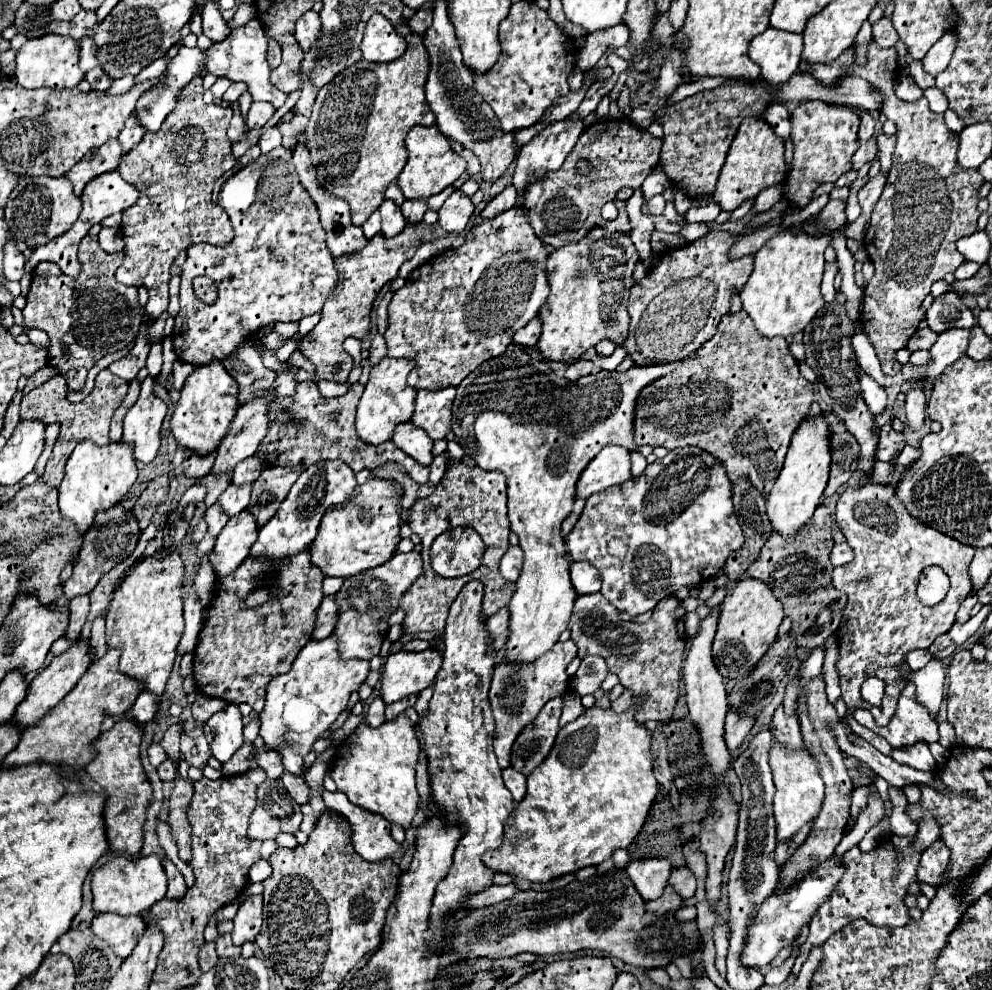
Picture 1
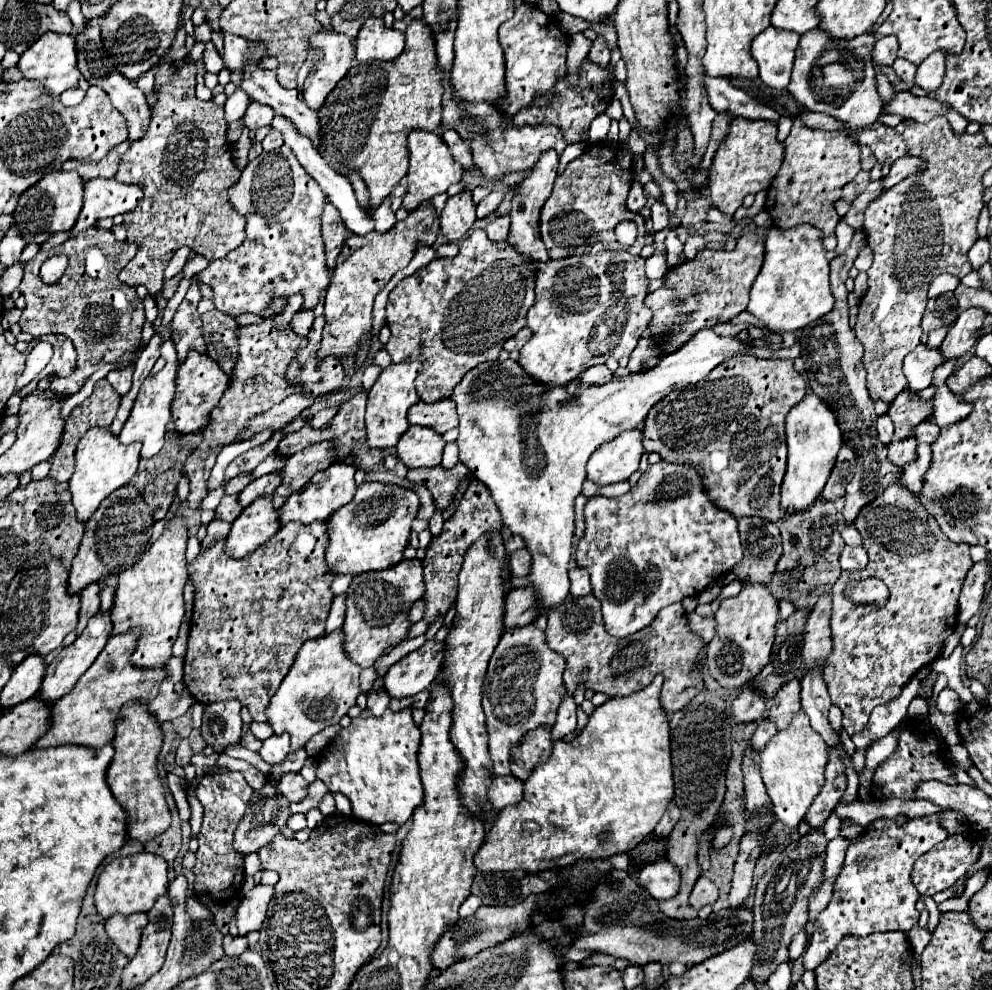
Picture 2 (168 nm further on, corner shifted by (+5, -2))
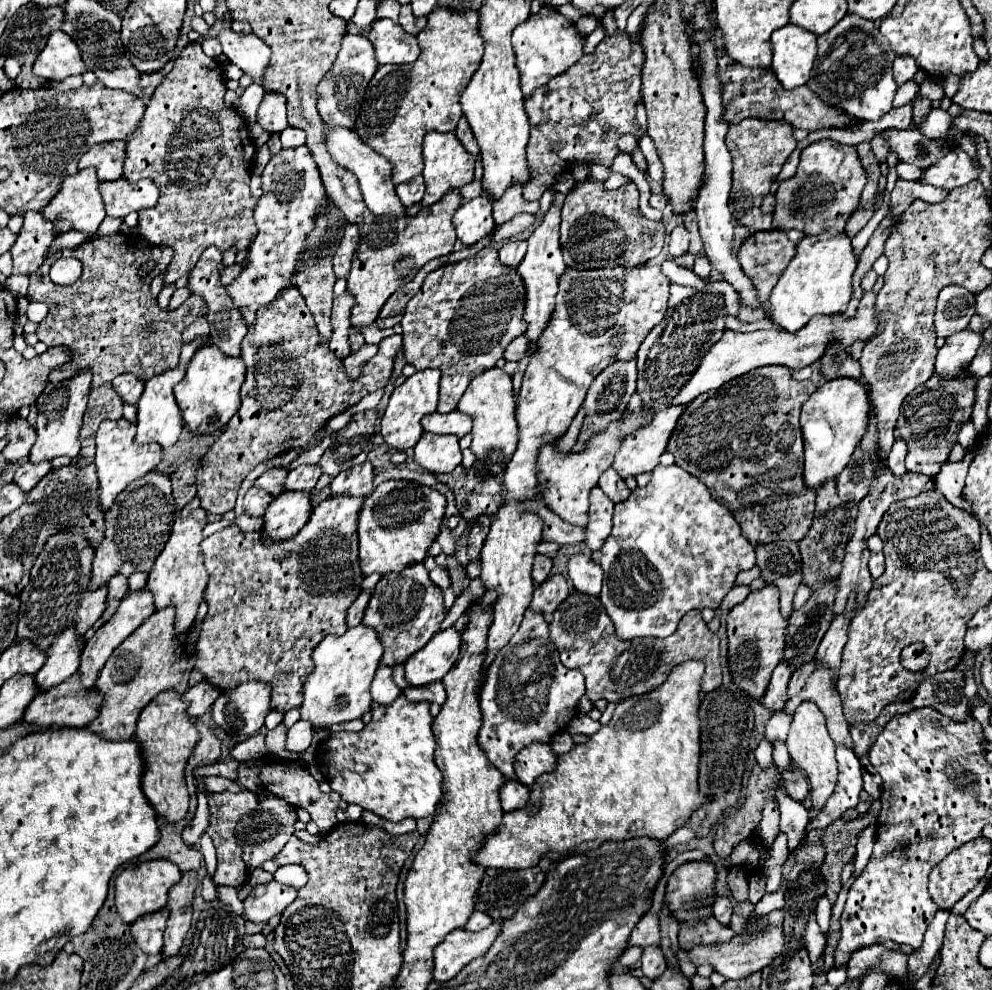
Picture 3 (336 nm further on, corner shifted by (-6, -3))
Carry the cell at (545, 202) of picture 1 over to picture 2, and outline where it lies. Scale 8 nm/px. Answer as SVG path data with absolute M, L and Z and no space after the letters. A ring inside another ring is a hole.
M596 144L590 150L566 166L566 170L556 178L552 196L540 214L542 240L550 252L550 258L560 260L566 256L596 254L602 250L626 250L630 254L640 254L644 248L644 218L624 210L624 198L632 186L632 154L622 146ZM630 220L638 226L638 238L632 246L620 246L614 236L614 228Z

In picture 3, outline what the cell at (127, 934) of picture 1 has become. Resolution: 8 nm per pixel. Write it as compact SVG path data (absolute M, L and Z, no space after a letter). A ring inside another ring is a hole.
M155 911L139 917L139 921L131 925L131 935L143 953L147 955L161 953L165 921L167 921L167 911Z

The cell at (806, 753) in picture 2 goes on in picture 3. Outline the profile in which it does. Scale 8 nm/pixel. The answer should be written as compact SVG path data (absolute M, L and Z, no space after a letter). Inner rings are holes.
M803 701L797 707L785 745L787 745L789 755L791 755L791 767L795 767L807 775L807 781L811 785L811 789L809 789L811 813L817 813L827 803L827 799L831 797L831 793L835 789L837 759L835 759L835 743L833 743L827 727L825 727L825 715L821 713L821 709L815 703Z

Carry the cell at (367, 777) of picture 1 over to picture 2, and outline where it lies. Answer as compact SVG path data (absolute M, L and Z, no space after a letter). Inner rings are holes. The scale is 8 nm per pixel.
M388 708L384 716L372 716L368 710L362 710L362 714L354 718L350 726L342 728L324 748L316 762L316 776L330 792L348 796L354 818L376 826L384 822L404 824L424 798L418 746L420 730L412 720L410 708L400 712L392 712Z

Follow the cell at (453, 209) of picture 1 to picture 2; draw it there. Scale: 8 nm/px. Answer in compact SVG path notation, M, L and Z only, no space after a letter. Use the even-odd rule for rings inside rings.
M460 192L448 198L440 214L440 224L442 234L450 242L462 240L470 232L474 222L476 222L476 204L472 202L472 192Z

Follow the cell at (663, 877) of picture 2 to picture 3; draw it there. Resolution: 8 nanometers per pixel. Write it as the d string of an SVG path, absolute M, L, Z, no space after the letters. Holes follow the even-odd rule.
M683 863L673 875L675 887L667 891L667 903L671 913L679 921L695 923L711 915L713 897L717 895L713 889L715 883L715 867L707 863Z

